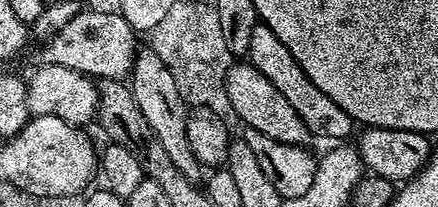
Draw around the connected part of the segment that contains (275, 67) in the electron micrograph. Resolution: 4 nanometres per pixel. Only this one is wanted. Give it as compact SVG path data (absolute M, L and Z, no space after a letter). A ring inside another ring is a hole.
M259 23L251 31L247 61L264 75L267 83L271 83L271 87L275 87L275 91L279 95L283 95L283 99L287 99L287 103L291 103L291 107L295 107L299 119L303 119L303 123L309 128L310 134L314 138L330 137L330 142L341 143L348 138L345 136L355 128L355 122L349 113L343 111L343 107L339 107L339 103L335 103L335 99L331 99L326 93L319 91L319 87L315 87L315 83L311 83L311 79L303 71L303 67L299 67L299 63L295 63L295 55L291 55L291 51L287 51L287 43L283 43L283 39L279 39L279 35L275 35L275 31L271 31L271 27Z

